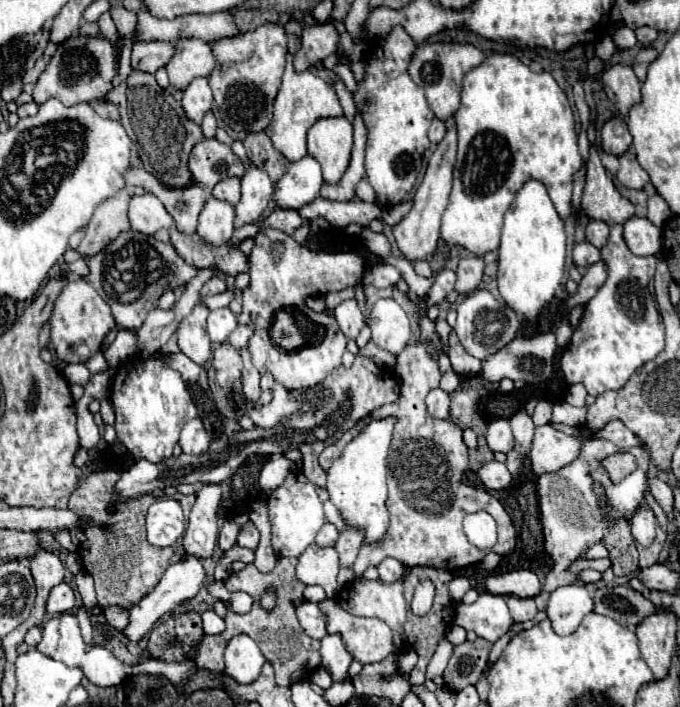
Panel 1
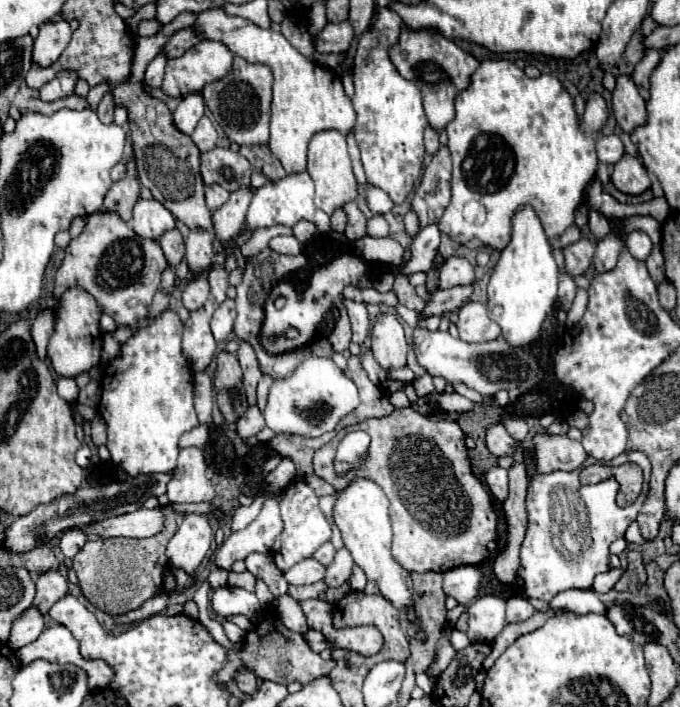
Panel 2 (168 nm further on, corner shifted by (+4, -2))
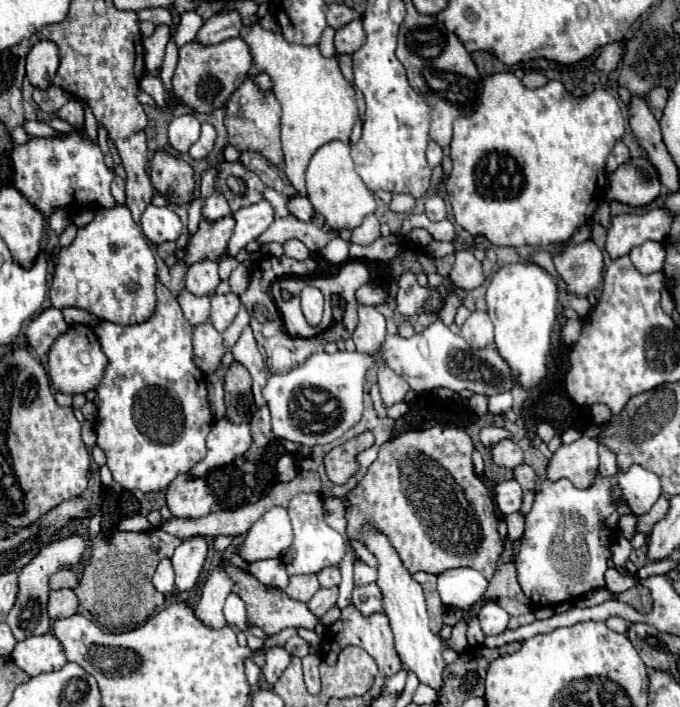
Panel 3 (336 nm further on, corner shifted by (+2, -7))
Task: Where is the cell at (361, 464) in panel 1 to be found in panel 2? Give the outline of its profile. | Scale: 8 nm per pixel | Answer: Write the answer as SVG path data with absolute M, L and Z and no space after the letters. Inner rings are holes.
M354 477L342 491L336 493L334 503L334 521L342 531L342 539L346 549L352 553L352 559L370 581L376 581L380 593L390 599L396 609L400 609L402 621L412 621L414 613L402 613L404 607L412 605L412 583L406 569L402 569L390 555L392 543L392 527L388 519L388 497L382 487L368 477Z

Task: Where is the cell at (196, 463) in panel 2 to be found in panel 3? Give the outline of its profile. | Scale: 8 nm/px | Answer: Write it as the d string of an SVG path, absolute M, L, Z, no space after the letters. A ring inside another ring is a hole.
M180 474L166 492L166 504L174 518L196 520L210 512L214 494L204 478L188 480L184 474Z

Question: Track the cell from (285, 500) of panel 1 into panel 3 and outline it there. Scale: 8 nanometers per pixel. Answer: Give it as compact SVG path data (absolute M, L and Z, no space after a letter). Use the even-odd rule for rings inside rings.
M298 494L290 500L288 514L294 526L294 544L282 558L286 572L292 574L318 574L328 566L340 566L346 554L346 538L332 530L322 518L322 496L320 494Z

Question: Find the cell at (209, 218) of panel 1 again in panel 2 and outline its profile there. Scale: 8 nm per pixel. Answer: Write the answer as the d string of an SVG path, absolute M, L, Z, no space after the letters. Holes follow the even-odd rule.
M198 227L192 229L186 239L186 261L188 267L194 271L206 269L212 263L214 255L214 233Z

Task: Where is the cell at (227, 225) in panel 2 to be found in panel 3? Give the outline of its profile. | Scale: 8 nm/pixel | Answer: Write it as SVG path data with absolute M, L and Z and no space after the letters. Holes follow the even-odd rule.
M232 216L216 222L200 220L196 234L188 238L182 262L186 266L192 266L202 260L218 260L226 250L228 236L232 236Z

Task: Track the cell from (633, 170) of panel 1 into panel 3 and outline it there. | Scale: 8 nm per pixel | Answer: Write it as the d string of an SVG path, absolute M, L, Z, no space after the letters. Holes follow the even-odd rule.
M632 158L610 174L606 200L618 200L628 206L646 206L660 194L660 178L646 158Z

